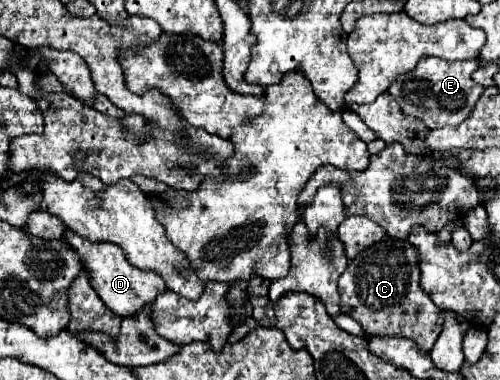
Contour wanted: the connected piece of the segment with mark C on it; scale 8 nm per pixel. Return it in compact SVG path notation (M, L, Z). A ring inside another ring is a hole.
M384 238L360 252L348 262L348 268L338 280L338 290L342 296L342 312L360 322L368 334L408 338L424 352L432 348L440 334L440 308L420 288L418 250L408 240Z

